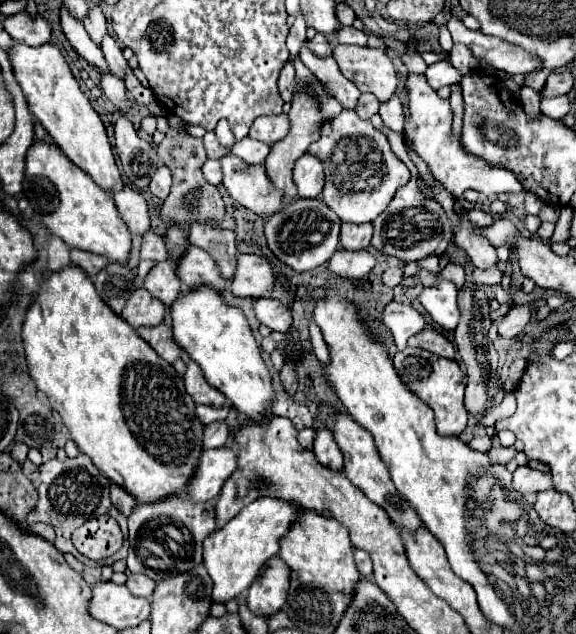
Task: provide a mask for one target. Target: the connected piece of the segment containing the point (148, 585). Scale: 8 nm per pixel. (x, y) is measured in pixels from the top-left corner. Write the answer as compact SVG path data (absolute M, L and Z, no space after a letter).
M131 573L129 579L127 579L127 583L125 583L125 587L135 597L149 597L153 593L153 589L155 589L155 581L149 579L147 575L141 575L141 573L135 575L135 573Z

